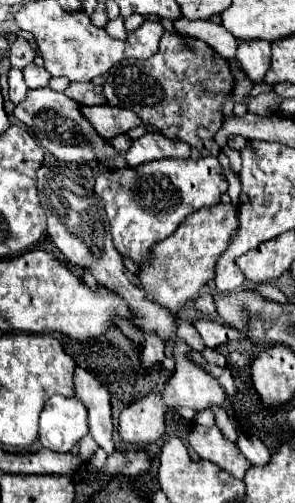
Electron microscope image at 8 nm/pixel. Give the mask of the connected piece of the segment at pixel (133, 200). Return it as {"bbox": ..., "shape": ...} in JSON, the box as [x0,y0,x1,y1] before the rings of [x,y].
{"bbox":[95,157,227,267],"shape":[[[201,157],[201,159],[155,159],[141,163],[139,167],[115,167],[109,169],[95,179],[95,193],[105,203],[105,213],[111,225],[111,237],[115,249],[121,253],[121,257],[131,259],[137,267],[147,263],[151,259],[151,247],[157,241],[163,241],[169,237],[187,215],[195,213],[201,207],[217,205],[221,201],[221,195],[227,191],[227,179],[223,175],[223,167],[219,165],[217,157]]]}

